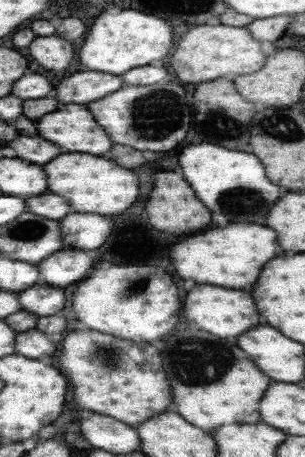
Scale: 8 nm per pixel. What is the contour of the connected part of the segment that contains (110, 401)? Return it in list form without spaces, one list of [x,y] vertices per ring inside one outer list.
[[[96,330],[70,332],[66,337],[61,338],[64,340],[58,352],[58,360],[60,360],[62,372],[66,372],[70,384],[74,385],[74,396],[76,396],[74,400],[78,402],[78,406],[92,410],[92,413],[112,416],[116,420],[133,426],[146,423],[152,417],[168,410],[168,406],[172,406],[170,380],[162,368],[162,356],[154,346],[134,344],[130,340],[120,340],[116,336],[108,336]]]

